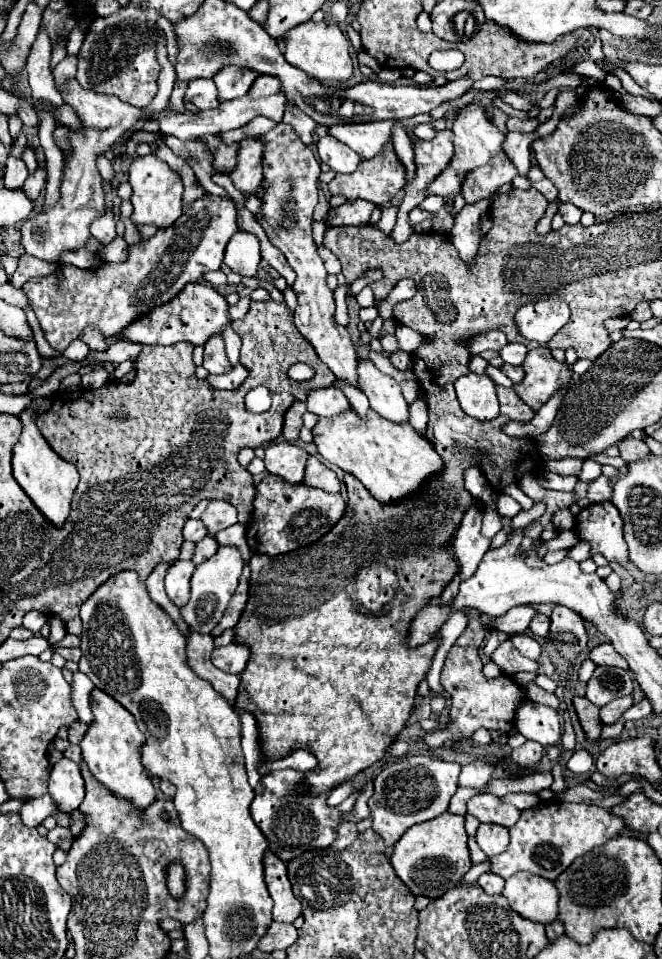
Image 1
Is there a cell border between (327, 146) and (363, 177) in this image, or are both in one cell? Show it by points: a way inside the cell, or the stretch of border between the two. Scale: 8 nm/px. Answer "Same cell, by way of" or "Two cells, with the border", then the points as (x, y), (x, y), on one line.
Two cells, with the border (337, 174), (354, 173), (362, 160)

